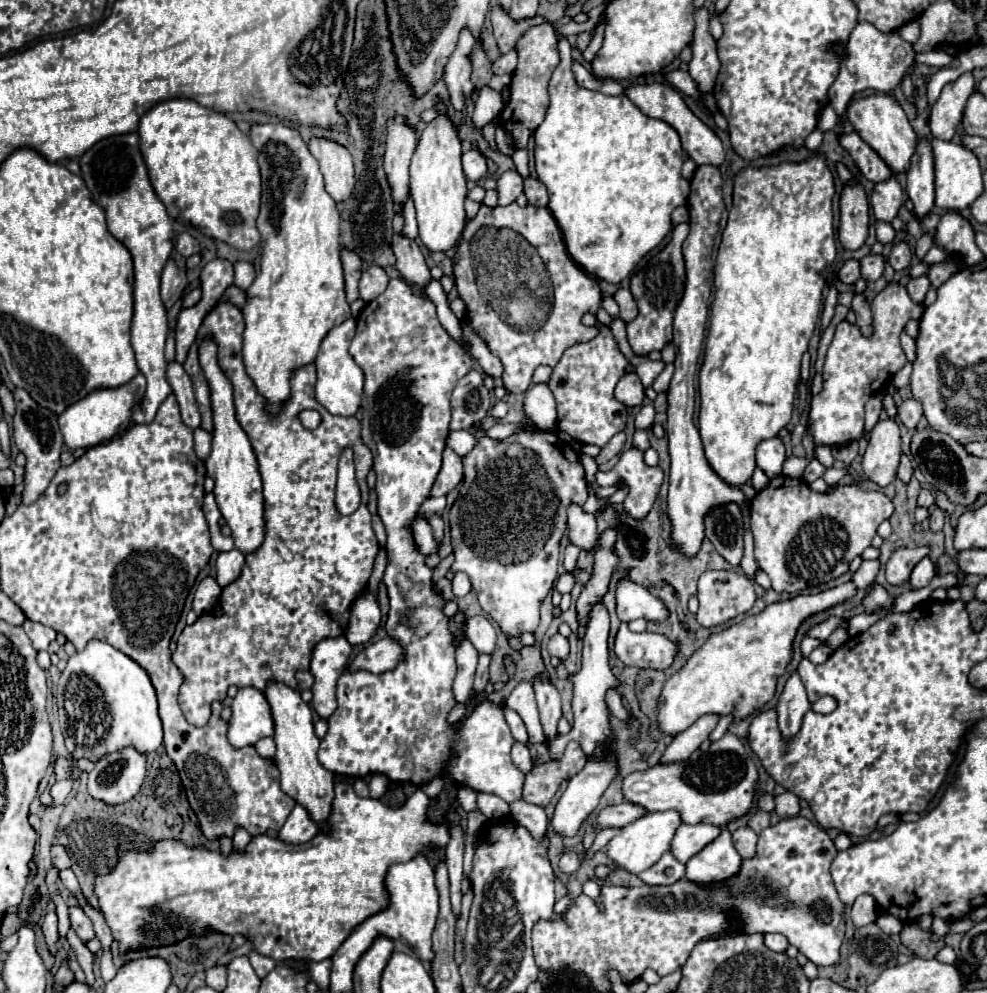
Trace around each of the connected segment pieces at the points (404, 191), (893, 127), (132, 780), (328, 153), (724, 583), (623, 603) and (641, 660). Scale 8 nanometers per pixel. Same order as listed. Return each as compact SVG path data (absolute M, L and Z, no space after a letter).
M394 115L386 123L386 153L384 153L384 171L388 183L392 185L392 197L398 203L404 203L408 197L408 167L412 153L416 149L418 135L416 129L406 123L406 117Z
M872 95L866 99L854 99L848 105L848 121L854 125L858 135L886 161L894 173L906 173L910 169L910 159L916 153L918 137L906 119L902 107L888 95Z
M122 749L122 753L104 757L94 765L88 777L88 793L110 807L116 807L116 805L128 803L132 797L138 795L144 775L146 775L146 755L140 755L136 749Z
M312 139L310 153L320 163L320 171L324 175L326 191L330 193L330 197L338 203L350 199L356 187L356 175L350 151L328 139Z
M706 571L698 581L698 601L700 609L696 613L696 621L702 627L716 627L722 625L738 615L744 615L752 609L756 601L756 591L752 581L736 571Z
M622 577L616 585L616 605L618 605L618 617L622 623L630 623L634 619L654 619L664 621L668 617L668 611L660 599L656 599L652 593L648 593L646 587L634 583L628 577Z
M620 625L614 653L624 665L668 669L678 657L678 645L660 633L632 633L628 625Z

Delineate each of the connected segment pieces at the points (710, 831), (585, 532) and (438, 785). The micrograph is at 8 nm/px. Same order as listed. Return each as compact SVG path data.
M682 823L672 841L672 853L682 863L686 863L690 857L700 853L708 843L712 843L720 833L722 833L722 829L718 825L710 825L710 823L686 825L686 823Z
M570 503L568 505L568 529L570 529L570 543L582 547L582 549L590 549L594 547L596 539L598 539L598 531L596 531L596 517L592 513L586 513L580 505Z
M436 777L436 779L433 779L428 785L421 786L421 789L432 799L440 794L443 785L444 779L442 777Z

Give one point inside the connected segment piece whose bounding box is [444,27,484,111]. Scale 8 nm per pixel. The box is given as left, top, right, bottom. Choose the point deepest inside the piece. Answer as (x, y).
(458, 70)

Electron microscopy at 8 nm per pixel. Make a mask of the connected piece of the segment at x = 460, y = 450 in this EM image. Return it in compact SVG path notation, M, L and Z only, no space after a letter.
M452 431L450 435L448 435L448 447L450 449L454 449L460 457L462 455L466 455L472 447L474 447L474 443L476 443L476 439L474 439L474 435L470 433L470 431Z

